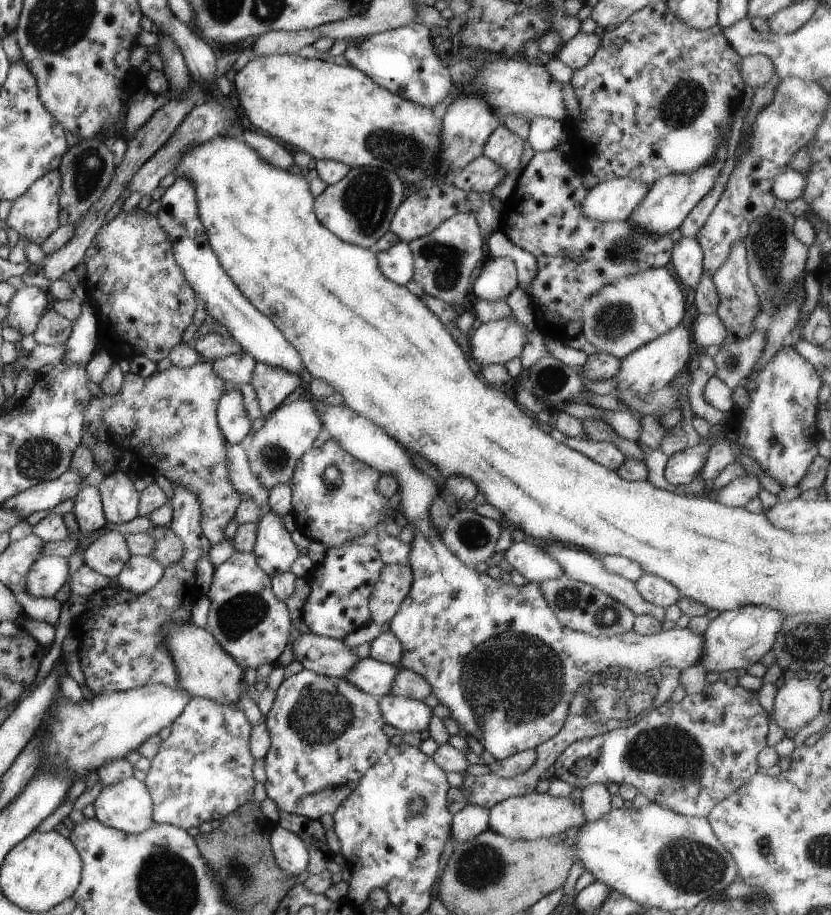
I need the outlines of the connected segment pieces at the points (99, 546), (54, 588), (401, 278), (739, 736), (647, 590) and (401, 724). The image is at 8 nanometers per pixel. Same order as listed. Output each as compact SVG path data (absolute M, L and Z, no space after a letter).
M110 530L88 546L84 552L84 564L114 580L130 557L125 536L120 531Z
M56 555L40 556L32 566L29 566L25 579L27 582L25 589L30 596L52 601L56 592L70 580L68 561Z
M400 241L377 253L378 268L382 274L399 285L413 278L413 254L409 243Z
M719 679L713 684L705 685L699 694L686 695L677 704L668 700L658 708L650 706L650 710L642 710L638 713L638 718L634 718L634 722L627 719L626 726L612 728L612 731L589 739L578 739L557 758L550 773L554 778L582 790L589 784L632 784L652 803L675 813L707 817L716 804L728 798L739 786L746 784L754 774L762 770L758 754L767 745L769 714L760 705L757 693L740 685L729 686Z
M644 573L638 577L638 580L635 580L635 585L645 601L665 609L671 604L676 604L681 597L676 586L650 573Z
M382 695L379 702L385 722L403 733L427 730L433 713L423 701L396 695Z

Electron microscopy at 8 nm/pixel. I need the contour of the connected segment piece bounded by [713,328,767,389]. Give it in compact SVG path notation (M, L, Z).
M754 329L751 335L739 343L720 346L713 358L716 363L716 374L731 389L738 386L743 379L751 374L755 364L760 360L766 348L767 330Z

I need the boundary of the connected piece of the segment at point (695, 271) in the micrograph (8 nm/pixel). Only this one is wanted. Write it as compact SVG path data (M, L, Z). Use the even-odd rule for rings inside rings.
M682 237L682 240L673 244L671 256L672 264L676 268L676 274L688 288L698 286L704 273L704 253L695 238Z

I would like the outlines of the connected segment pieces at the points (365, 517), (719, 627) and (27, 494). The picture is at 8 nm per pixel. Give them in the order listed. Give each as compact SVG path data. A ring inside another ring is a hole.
M332 438L320 447L310 447L297 462L293 480L289 482L293 489L295 528L325 547L340 547L364 536L380 522L386 520L390 527L394 510L389 511L389 498L377 491L381 476L378 470L348 454Z
M744 605L724 611L713 618L705 630L704 648L699 664L708 672L725 670L746 670L774 648L781 629L783 616L779 610L764 605Z
M70 467L54 480L38 483L13 497L8 497L1 508L24 516L30 516L37 510L50 510L60 502L74 497L83 479L80 473Z

